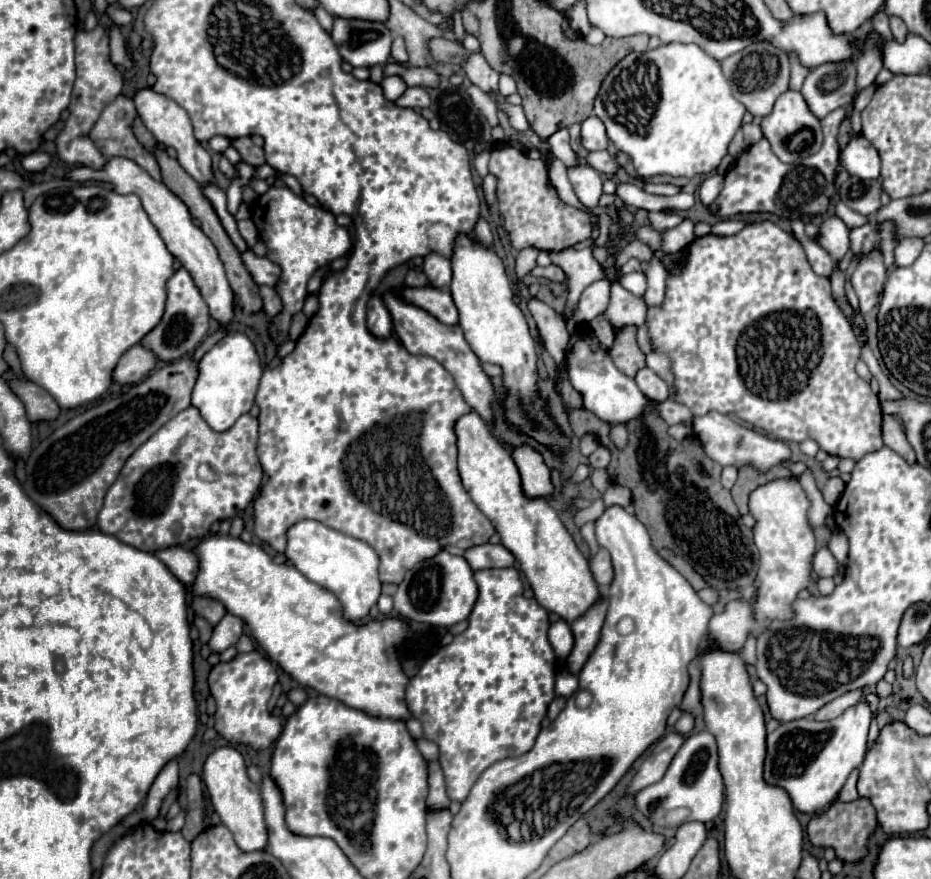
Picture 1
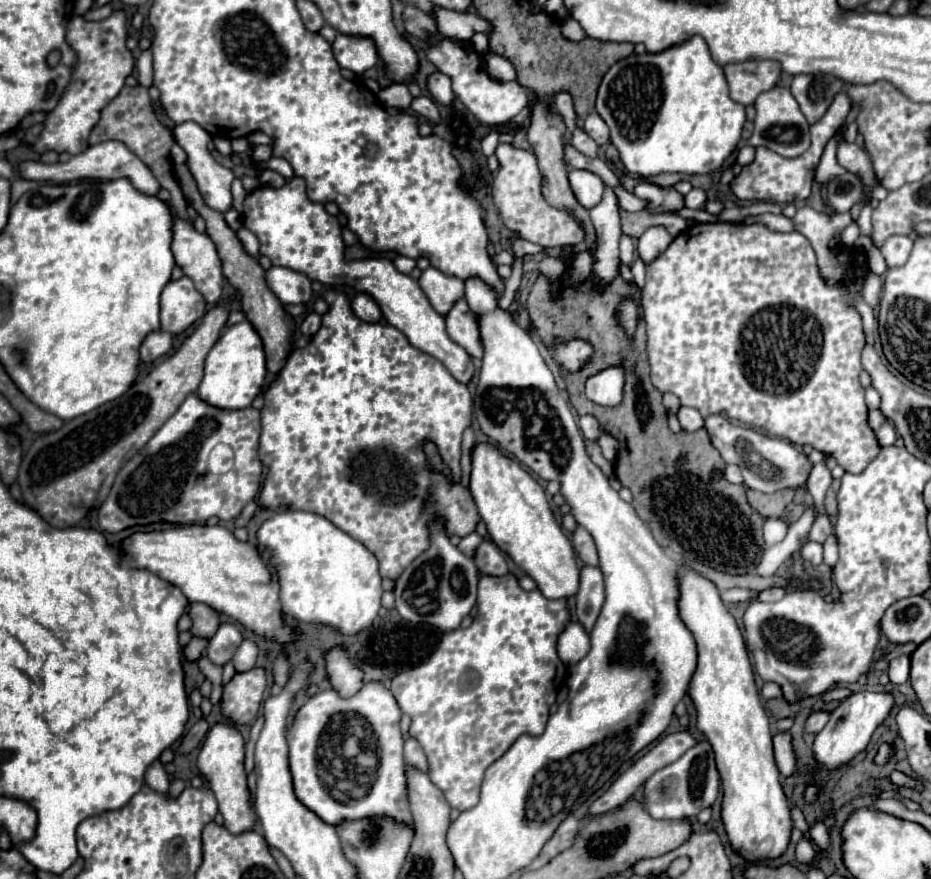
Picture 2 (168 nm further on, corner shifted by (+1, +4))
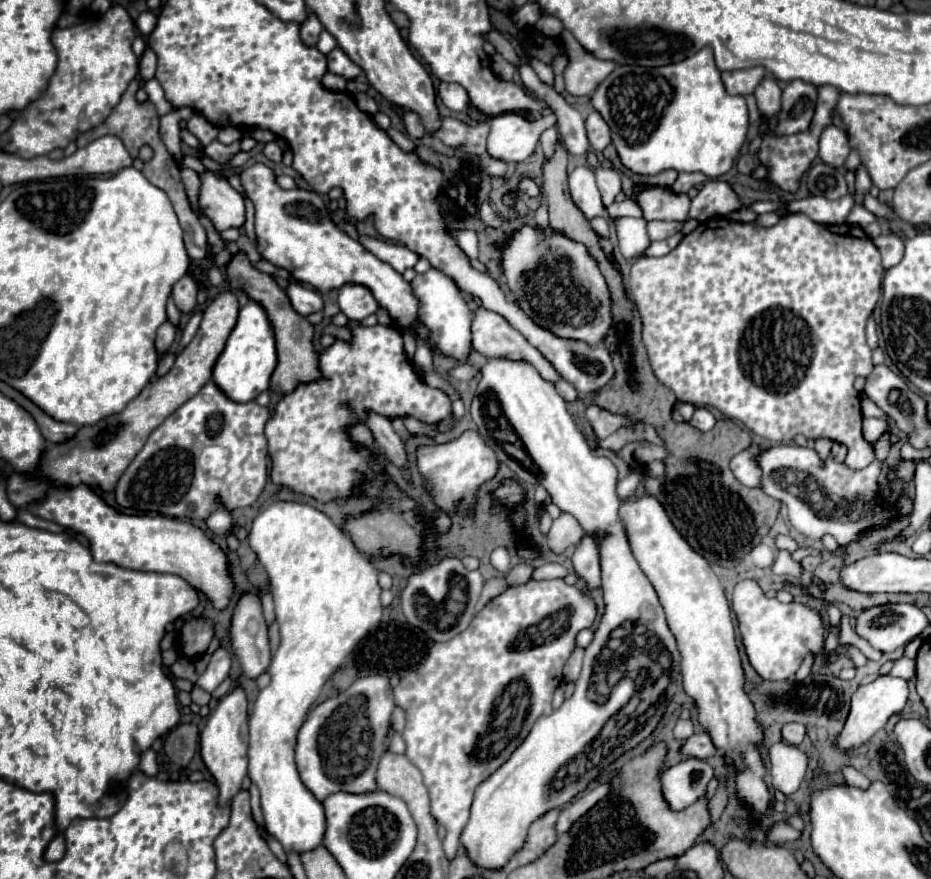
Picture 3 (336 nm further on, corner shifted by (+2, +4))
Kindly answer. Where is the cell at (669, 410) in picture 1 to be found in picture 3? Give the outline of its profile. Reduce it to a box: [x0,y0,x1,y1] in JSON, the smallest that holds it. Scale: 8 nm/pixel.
[689,408,715,432]

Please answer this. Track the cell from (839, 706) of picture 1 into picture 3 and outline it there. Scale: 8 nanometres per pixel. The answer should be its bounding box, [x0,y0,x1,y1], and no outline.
[783,722,807,746]

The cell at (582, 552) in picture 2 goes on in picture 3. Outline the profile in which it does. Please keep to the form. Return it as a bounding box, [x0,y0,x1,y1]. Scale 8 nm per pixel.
[549,514,583,552]

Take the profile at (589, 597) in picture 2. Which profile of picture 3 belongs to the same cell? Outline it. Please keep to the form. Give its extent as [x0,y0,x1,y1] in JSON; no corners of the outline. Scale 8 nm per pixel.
[573,534,601,590]

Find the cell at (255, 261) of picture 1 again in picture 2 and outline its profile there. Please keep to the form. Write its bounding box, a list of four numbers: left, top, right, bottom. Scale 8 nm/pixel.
[266,266,312,304]

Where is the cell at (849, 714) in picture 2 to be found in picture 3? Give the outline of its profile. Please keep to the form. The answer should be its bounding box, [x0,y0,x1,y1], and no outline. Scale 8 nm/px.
[835,676,909,750]

